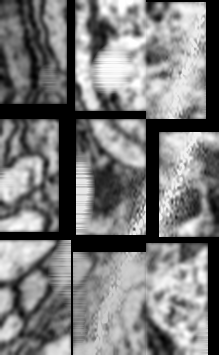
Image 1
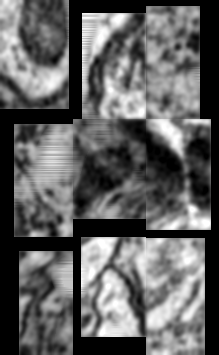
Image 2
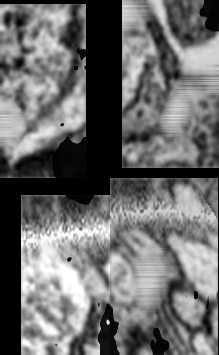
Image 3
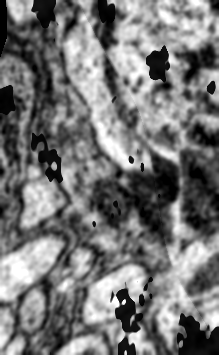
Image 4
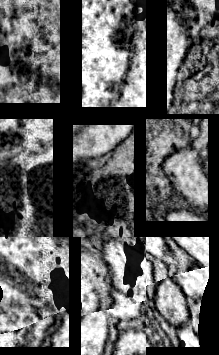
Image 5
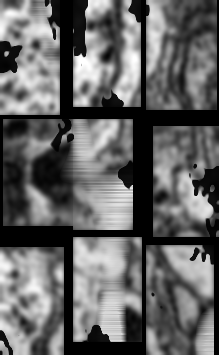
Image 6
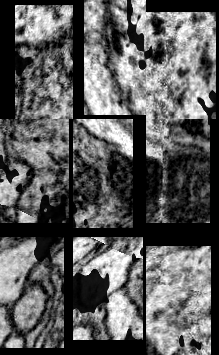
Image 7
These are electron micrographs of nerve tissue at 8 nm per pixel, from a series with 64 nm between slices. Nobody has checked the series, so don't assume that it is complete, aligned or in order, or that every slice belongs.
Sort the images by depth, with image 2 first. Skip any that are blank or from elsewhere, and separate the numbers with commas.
2, 3, 7, 5, 4, 6, 1

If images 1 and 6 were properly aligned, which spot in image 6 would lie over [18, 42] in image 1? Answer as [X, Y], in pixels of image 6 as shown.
[189, 54]

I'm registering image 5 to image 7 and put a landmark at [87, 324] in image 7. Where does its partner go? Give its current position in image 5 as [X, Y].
[137, 340]

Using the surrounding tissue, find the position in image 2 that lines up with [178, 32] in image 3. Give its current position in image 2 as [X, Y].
[62, 33]

